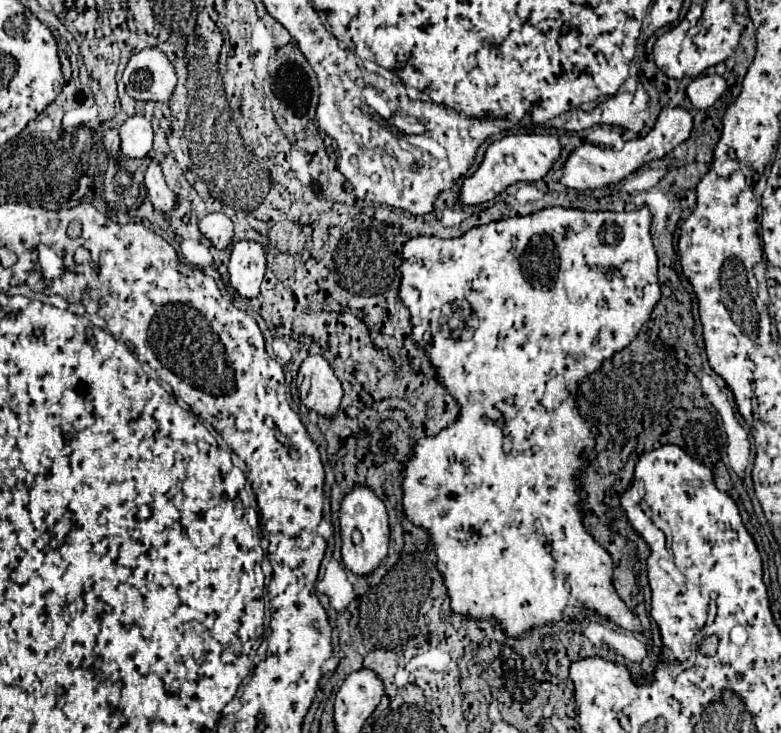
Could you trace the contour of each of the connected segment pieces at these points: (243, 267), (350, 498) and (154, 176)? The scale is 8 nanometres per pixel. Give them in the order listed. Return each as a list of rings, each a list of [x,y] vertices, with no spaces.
[[[243,239],[233,245],[227,269],[229,269],[229,281],[241,297],[251,299],[259,295],[265,267],[267,259],[261,243]]]
[[[355,485],[341,501],[339,523],[343,539],[343,563],[355,575],[369,575],[383,561],[389,547],[389,519],[383,501],[375,495],[373,489],[365,485]]]
[[[151,161],[147,165],[147,171],[145,171],[145,185],[147,185],[147,193],[149,193],[149,199],[151,203],[161,209],[161,211],[171,211],[175,207],[175,193],[169,191],[167,183],[165,183],[165,177],[163,177],[163,171],[161,171],[161,165],[157,161]]]

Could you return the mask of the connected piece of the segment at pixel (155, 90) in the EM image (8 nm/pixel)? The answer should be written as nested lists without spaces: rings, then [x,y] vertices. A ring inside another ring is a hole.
[[[147,47],[129,59],[123,83],[133,99],[167,101],[177,85],[175,65],[161,49]]]

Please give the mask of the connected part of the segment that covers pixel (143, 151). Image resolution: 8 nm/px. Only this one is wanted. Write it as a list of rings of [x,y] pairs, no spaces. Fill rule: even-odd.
[[[143,115],[129,117],[121,125],[119,135],[121,135],[121,151],[127,157],[143,159],[151,151],[151,145],[153,145],[153,127],[151,127],[151,121],[145,119]]]

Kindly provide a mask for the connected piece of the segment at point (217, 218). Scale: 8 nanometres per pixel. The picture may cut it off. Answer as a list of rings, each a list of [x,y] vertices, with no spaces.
[[[207,213],[199,221],[199,229],[217,249],[225,249],[231,243],[233,223],[223,213]]]

